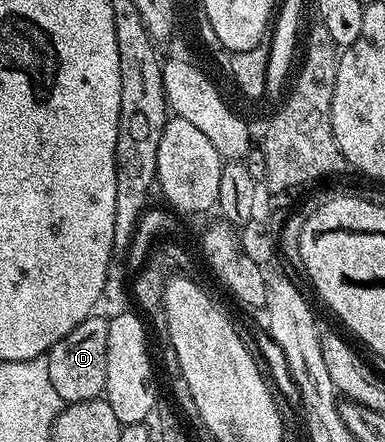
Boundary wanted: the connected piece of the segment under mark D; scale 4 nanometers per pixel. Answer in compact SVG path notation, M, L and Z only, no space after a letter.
M100 314L87 316L66 338L46 353L50 366L50 383L65 405L98 400L104 395L106 386L106 337L109 336L108 320Z

